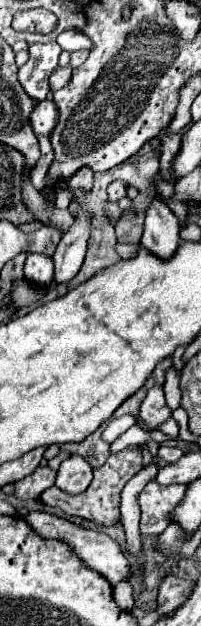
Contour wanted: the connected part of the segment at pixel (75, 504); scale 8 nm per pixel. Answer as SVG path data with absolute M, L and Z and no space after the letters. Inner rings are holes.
M127 446L125 450L117 452L117 454L111 454L109 460L101 466L101 468L95 468L95 478L93 482L89 484L89 488L81 494L65 494L63 490L59 488L47 488L43 494L41 494L41 500L49 506L55 506L55 508L61 508L65 514L81 514L85 520L93 520L97 524L103 524L103 526L113 526L121 520L121 512L119 512L119 502L121 502L121 490L123 486L139 472L143 470L143 452L141 452L141 446Z

